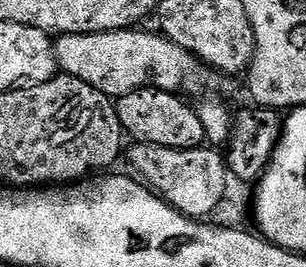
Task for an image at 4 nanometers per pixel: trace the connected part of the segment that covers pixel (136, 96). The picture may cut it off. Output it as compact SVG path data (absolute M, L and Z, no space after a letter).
M143 87L119 96L115 100L116 112L120 118L125 136L137 143L162 145L170 149L190 149L205 142L204 126L200 112L191 107L179 94L170 91L159 91L157 87Z

